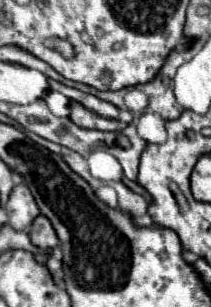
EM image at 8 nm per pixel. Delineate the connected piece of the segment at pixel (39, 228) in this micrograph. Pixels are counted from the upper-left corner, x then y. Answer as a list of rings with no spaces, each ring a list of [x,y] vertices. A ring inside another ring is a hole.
[[[39,215],[33,221],[29,237],[31,237],[31,243],[37,245],[37,247],[41,247],[41,249],[53,249],[53,247],[59,245],[55,229],[51,227],[51,223],[49,223],[49,219],[45,215]]]

